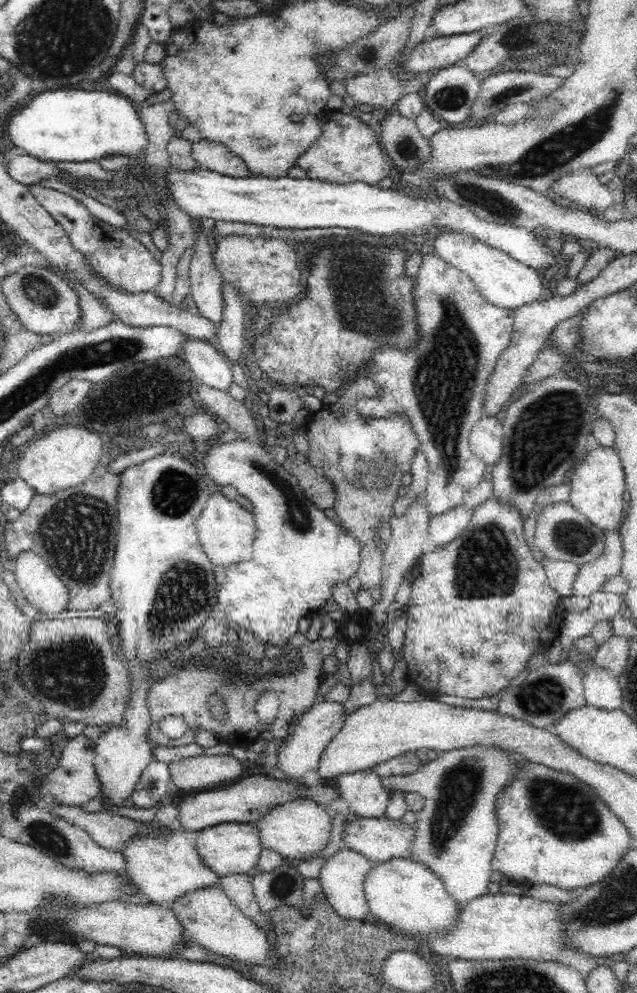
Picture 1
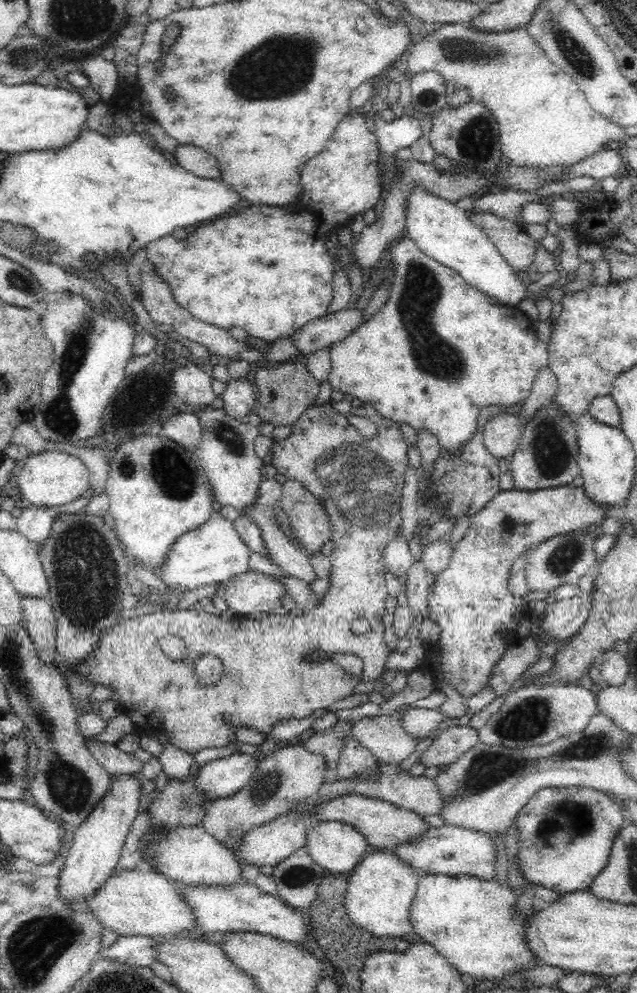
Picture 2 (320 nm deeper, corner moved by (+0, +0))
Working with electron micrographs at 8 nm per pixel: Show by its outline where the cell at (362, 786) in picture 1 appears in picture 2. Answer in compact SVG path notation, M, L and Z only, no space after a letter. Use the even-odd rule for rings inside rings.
M348 732L348 736L342 738L342 752L340 752L338 768L335 779L348 779L351 777L374 777L377 770L377 759L357 738Z

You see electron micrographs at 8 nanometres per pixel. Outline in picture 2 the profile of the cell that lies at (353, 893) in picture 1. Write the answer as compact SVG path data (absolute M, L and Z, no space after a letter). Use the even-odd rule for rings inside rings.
M370 851L360 864L356 865L344 897L344 907L354 924L372 932L374 936L410 936L414 933L410 905L414 900L420 872L393 852Z

